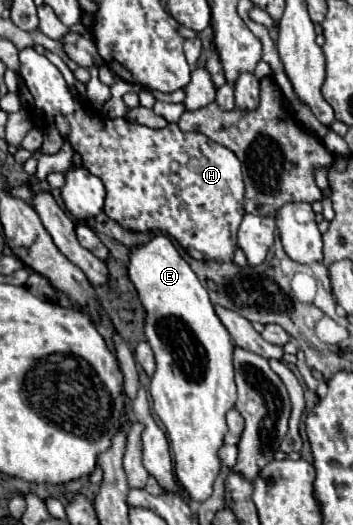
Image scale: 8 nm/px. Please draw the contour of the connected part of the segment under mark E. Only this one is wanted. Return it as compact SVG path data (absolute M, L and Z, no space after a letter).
M158 233L152 237L150 243L132 249L128 275L146 309L144 333L146 333L148 343L152 345L152 351L158 363L156 373L152 375L150 395L154 399L154 409L168 431L170 447L174 453L174 473L180 485L188 491L190 499L202 503L212 495L214 479L218 477L222 469L222 459L218 451L224 445L224 435L228 431L226 413L236 403L234 365L232 365L234 341L230 333L226 331L226 327L216 317L214 305L210 303L210 297L206 289L202 287L202 283L198 281L196 273L180 257L180 253L176 251L176 247L166 235Z

